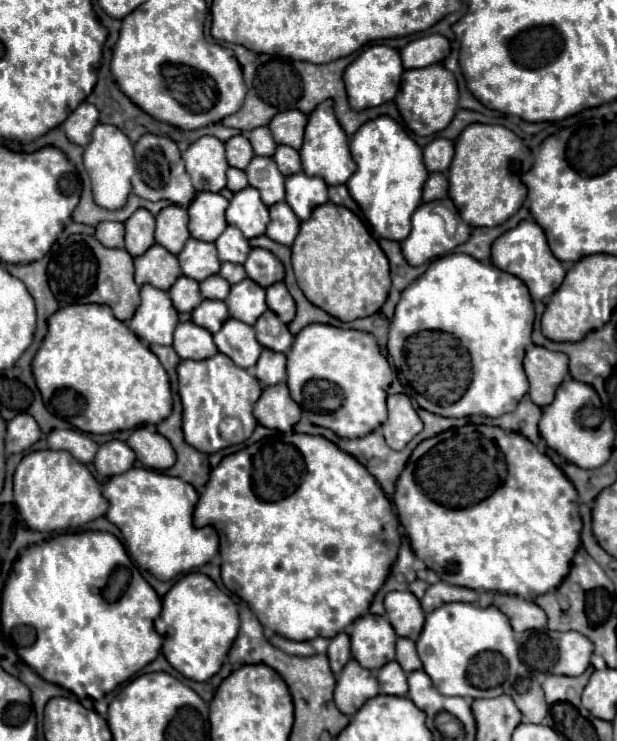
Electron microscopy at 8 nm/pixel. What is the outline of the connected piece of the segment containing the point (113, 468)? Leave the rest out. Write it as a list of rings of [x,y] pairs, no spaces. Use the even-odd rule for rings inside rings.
[[[111,440],[99,446],[93,464],[101,476],[113,476],[129,470],[133,462],[135,462],[133,450],[121,440]]]

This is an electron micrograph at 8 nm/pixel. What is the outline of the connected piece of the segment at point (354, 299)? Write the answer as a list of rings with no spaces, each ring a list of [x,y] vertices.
[[[333,202],[317,206],[291,246],[293,272],[307,300],[341,322],[371,316],[387,300],[391,278],[389,260],[367,226],[345,206]]]

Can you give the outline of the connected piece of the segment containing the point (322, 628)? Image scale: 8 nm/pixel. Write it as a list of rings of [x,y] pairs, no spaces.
[[[293,432],[291,436],[283,434],[283,436],[277,436],[277,438],[271,438],[271,440],[255,442],[251,446],[245,446],[239,452],[225,456],[219,462],[219,466],[213,468],[211,478],[205,486],[205,492],[195,506],[193,518],[195,518],[197,526],[213,526],[215,532],[219,534],[219,540],[221,540],[221,548],[219,548],[221,578],[223,578],[225,588],[231,590],[233,594],[237,594],[241,600],[245,600],[251,606],[257,620],[265,628],[269,628],[269,630],[273,630],[279,636],[285,636],[289,640],[297,640],[297,642],[313,640],[317,636],[333,638],[335,634],[343,632],[343,628],[349,626],[353,620],[357,620],[361,614],[367,614],[375,592],[383,586],[385,578],[389,575],[389,570],[391,570],[391,566],[397,558],[399,542],[401,542],[399,520],[393,512],[393,506],[385,498],[377,480],[367,472],[367,468],[363,464],[359,464],[357,458],[343,452],[333,442],[329,442],[327,438],[311,436],[311,434],[297,434],[297,432]]]

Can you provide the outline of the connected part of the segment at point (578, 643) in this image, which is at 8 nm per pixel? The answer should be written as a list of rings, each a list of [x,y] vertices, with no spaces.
[[[549,632],[557,642],[559,660],[553,666],[553,674],[579,676],[587,670],[589,658],[593,654],[593,642],[581,632]]]

